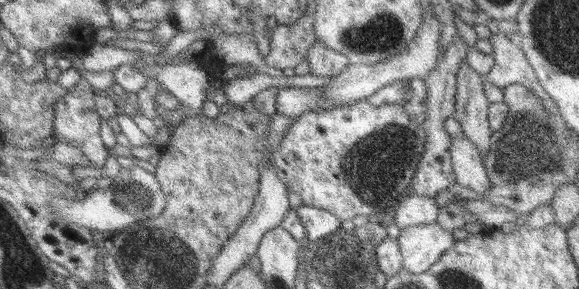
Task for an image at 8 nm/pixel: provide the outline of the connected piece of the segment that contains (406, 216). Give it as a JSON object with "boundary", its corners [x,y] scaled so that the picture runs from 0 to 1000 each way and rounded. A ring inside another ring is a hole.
{"boundary":[[[705,664],[682,723],[679,772],[689,796],[748,772],[755,758],[756,730],[758,716],[748,685],[727,682]]]}

